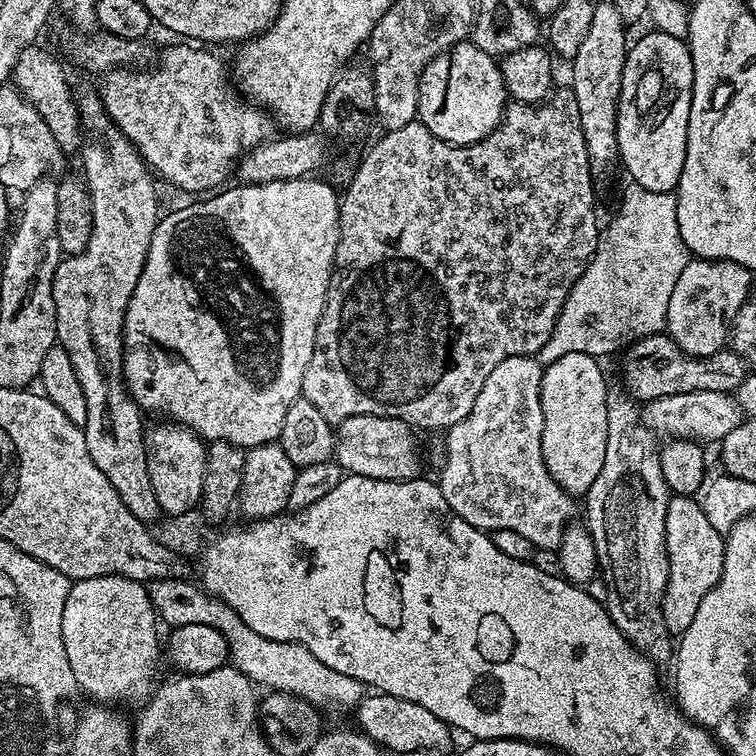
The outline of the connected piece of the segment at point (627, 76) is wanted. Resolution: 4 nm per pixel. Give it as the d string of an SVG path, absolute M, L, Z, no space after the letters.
M655 30L648 31L637 43L636 41L629 47L627 60L623 66L622 90L620 99L617 100L617 117L616 117L616 137L619 142L619 159L623 162L627 172L631 177L629 179L638 185L646 187L646 190L653 190L655 193L673 193L681 178L681 172L685 166L686 156L686 138L688 137L690 102L692 101L693 92L693 60L689 54L688 45L684 40L674 38L673 35Z

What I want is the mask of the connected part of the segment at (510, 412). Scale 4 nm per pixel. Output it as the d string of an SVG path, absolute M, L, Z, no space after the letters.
M535 355L530 356L511 356L506 358L506 362L498 362L498 366L494 366L494 371L490 374L490 378L486 378L486 382L482 382L482 390L478 394L478 398L474 402L474 406L470 410L470 414L466 414L466 418L462 418L462 422L458 422L455 426L447 429L444 440L444 465L440 468L440 477L438 483L442 494L446 498L446 502L450 506L450 510L454 514L458 514L458 518L462 518L466 522L470 522L470 526L480 528L489 534L498 530L515 530L517 534L522 534L522 538L530 538L533 549L559 549L560 539L564 536L564 530L568 527L572 516L573 497L568 495L568 491L558 482L554 482L554 478L550 474L550 470L546 470L546 462L542 458L542 378L544 377L544 368L539 359Z

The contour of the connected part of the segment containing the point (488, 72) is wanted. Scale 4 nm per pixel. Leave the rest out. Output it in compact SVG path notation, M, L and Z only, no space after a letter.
M461 42L425 66L416 110L419 123L425 124L438 138L451 144L473 144L485 140L500 124L508 99L499 63L478 50L478 46Z

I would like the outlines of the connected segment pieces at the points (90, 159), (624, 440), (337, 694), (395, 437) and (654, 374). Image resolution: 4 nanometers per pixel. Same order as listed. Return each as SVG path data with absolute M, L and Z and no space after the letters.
M82 148L82 158L82 176L92 203L92 233L88 245L81 252L65 255L54 274L52 293L56 307L56 338L59 347L70 354L70 362L74 362L74 374L78 374L78 382L82 382L82 394L86 394L86 422L82 427L86 450L90 450L94 466L106 474L110 486L118 490L118 498L122 498L126 510L130 510L134 518L153 522L161 518L162 511L154 489L150 486L149 471L146 470L146 424L140 421L142 409L129 397L124 382L124 319L134 294L134 286L138 286L138 278L144 269L146 254L150 250L150 238L156 229L156 221L162 215L162 209L156 201L153 173L136 148L132 152L132 168L112 168L112 164L108 164L108 156L104 156L100 148Z
M624 390L609 391L606 422L606 462L602 462L598 478L594 478L590 490L582 500L585 516L583 519L596 547L596 563L602 573L602 580L604 576L605 582L608 583L606 607L618 630L622 630L624 637L634 644L638 651L645 653L653 662L671 661L674 656L674 636L662 618L662 598L668 581L666 510L670 493L666 486L666 478L662 478L657 437L651 428L645 426L641 405Z
M154 580L147 585L150 602L153 603L157 617L164 620L172 628L181 628L191 624L214 626L222 638L228 643L228 658L234 667L252 681L253 685L273 692L290 693L308 701L319 710L332 708L334 710L353 709L364 697L364 686L349 675L342 674L318 662L310 650L300 643L286 643L284 641L264 638L262 634L246 626L242 618L238 618L236 611L217 596L211 596L197 583L188 580Z
M362 414L354 418L346 418L334 432L336 438L336 451L334 460L343 468L345 473L379 480L415 480L421 475L420 456L416 453L416 440L411 424L402 422L398 418L389 416L371 416Z
M667 334L641 336L628 356L627 391L637 401L647 402L670 394L686 394L694 390L714 390L715 392L735 393L750 368L733 350L721 350L712 356L697 358L688 356L681 350L672 337Z

